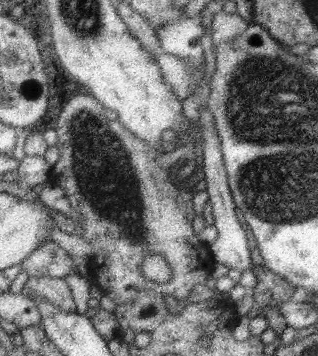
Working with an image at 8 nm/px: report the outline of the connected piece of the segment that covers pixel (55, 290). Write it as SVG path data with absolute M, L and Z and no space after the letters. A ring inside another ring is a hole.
M30 276L24 284L21 294L30 299L44 298L65 312L75 312L70 288L62 278Z

